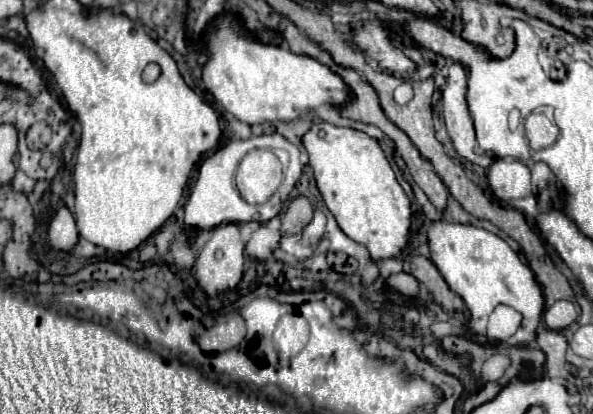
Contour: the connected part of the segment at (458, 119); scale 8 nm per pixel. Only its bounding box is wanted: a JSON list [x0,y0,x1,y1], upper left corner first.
[441,63,493,167]

